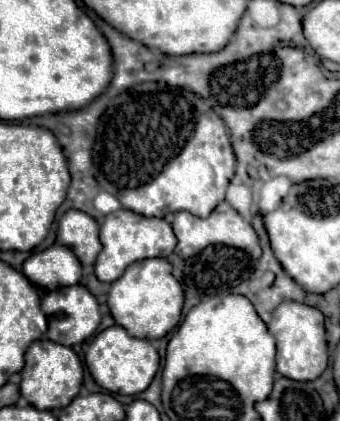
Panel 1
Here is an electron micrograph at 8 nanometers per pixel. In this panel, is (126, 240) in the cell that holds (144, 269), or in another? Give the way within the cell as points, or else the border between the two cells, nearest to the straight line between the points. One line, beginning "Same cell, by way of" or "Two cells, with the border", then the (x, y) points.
Two cells, with the border (110, 285), (115, 280), (118, 280), (133, 262), (156, 257), (169, 259)

